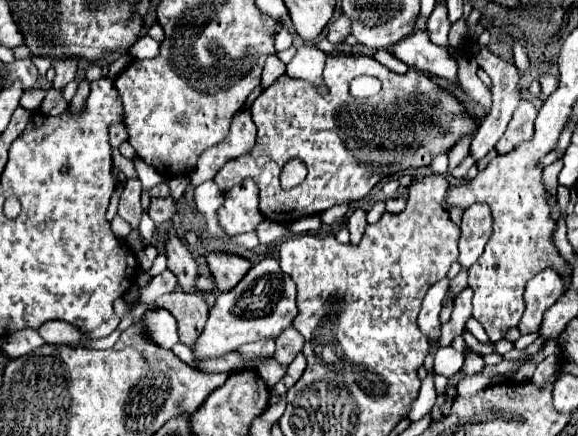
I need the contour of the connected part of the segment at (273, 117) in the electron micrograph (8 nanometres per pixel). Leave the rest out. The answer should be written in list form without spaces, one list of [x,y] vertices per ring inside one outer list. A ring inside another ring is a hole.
[[[331,53],[327,55],[327,67],[323,71],[323,77],[329,85],[327,95],[317,95],[315,87],[309,81],[293,79],[289,75],[281,75],[271,87],[263,89],[259,99],[251,105],[251,115],[257,125],[257,143],[253,151],[225,163],[223,169],[215,175],[215,183],[221,187],[223,193],[239,185],[239,181],[245,181],[245,179],[255,181],[259,187],[259,209],[263,217],[269,221],[287,225],[295,221],[295,217],[299,215],[323,213],[325,209],[337,203],[361,199],[381,179],[391,177],[409,167],[429,165],[433,155],[441,151],[449,151],[465,133],[471,133],[475,129],[475,119],[467,115],[467,111],[459,105],[459,101],[451,97],[447,91],[443,91],[441,87],[437,87],[427,75],[415,69],[409,69],[405,75],[399,75],[379,65],[369,55]],[[357,75],[379,77],[383,81],[381,93],[367,97],[367,99],[353,97],[349,93],[349,83]],[[293,157],[299,157],[301,161],[305,161],[309,173],[307,173],[305,183],[285,191],[279,185],[279,173],[283,165],[291,161]]]

